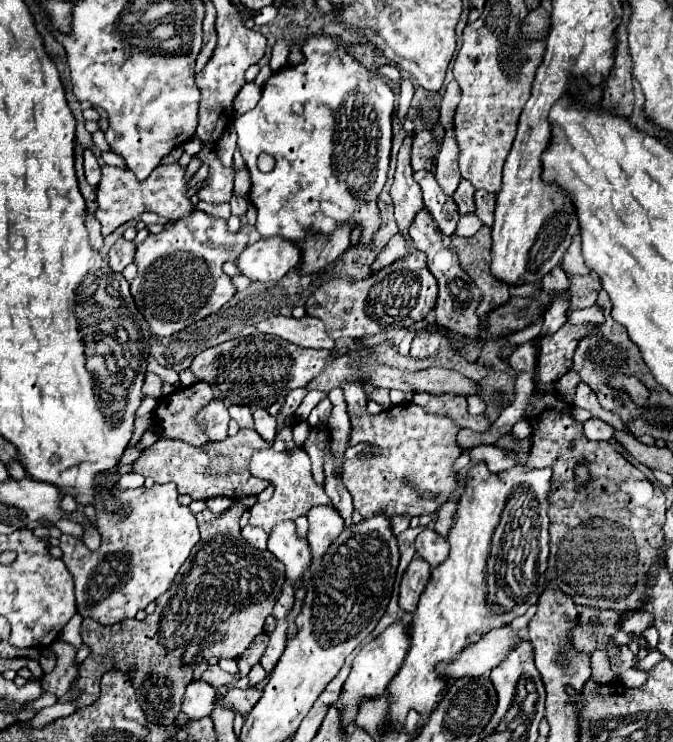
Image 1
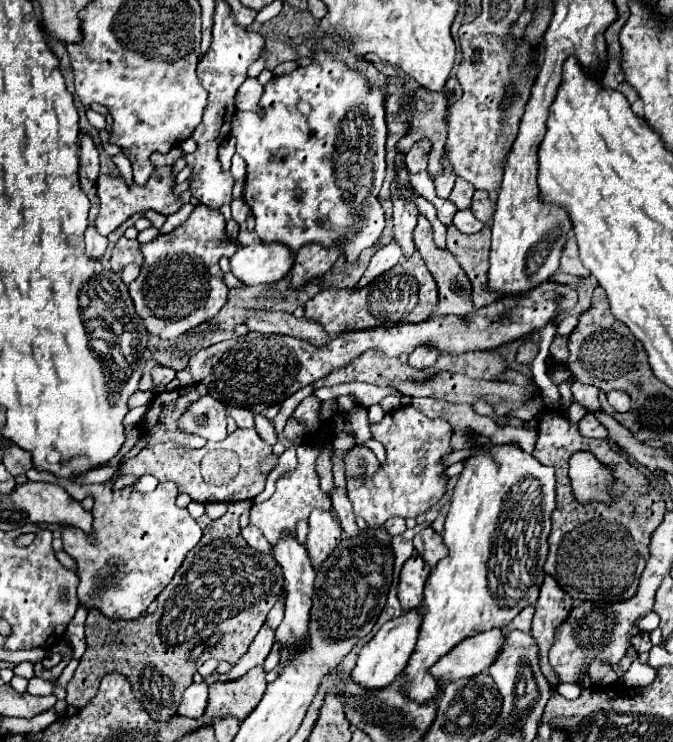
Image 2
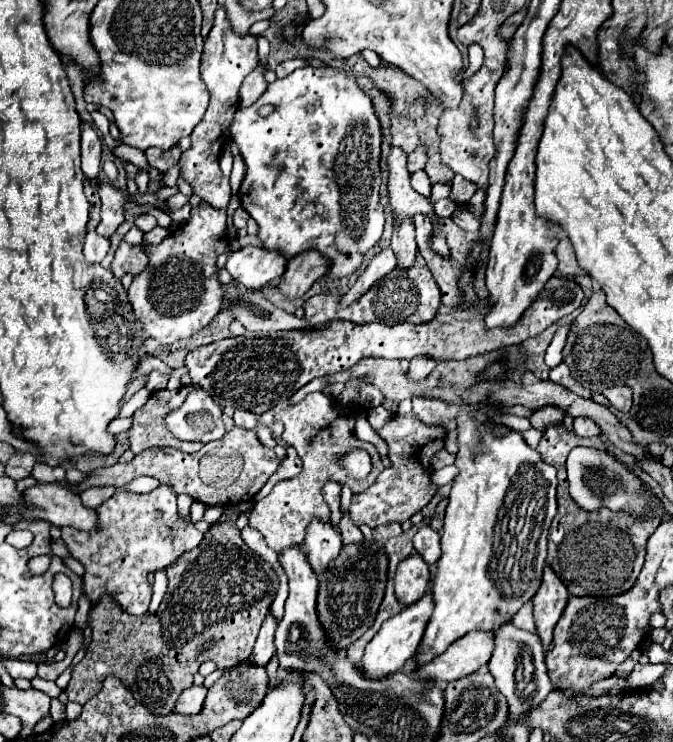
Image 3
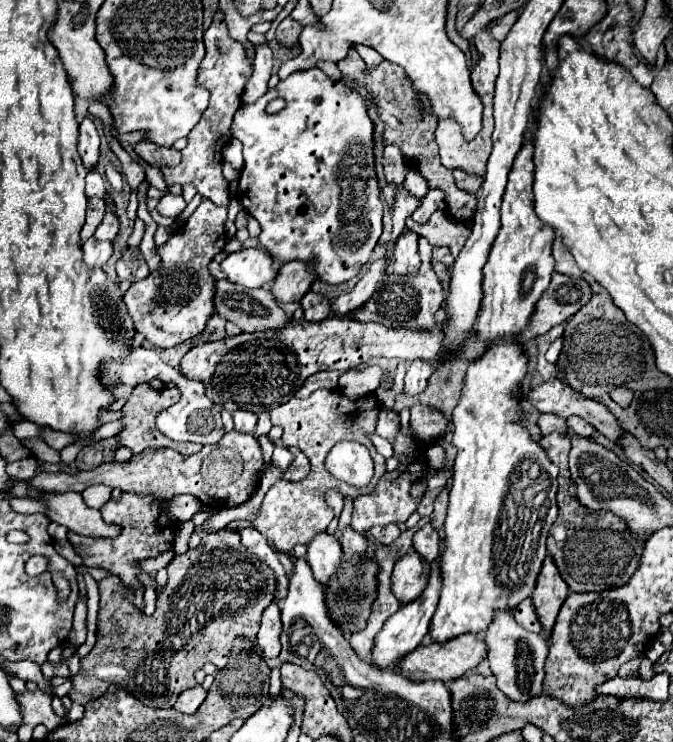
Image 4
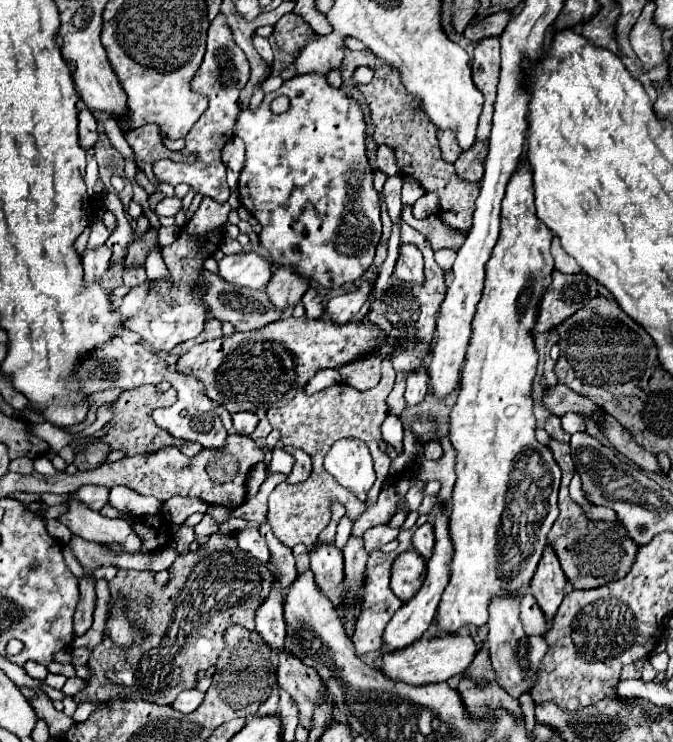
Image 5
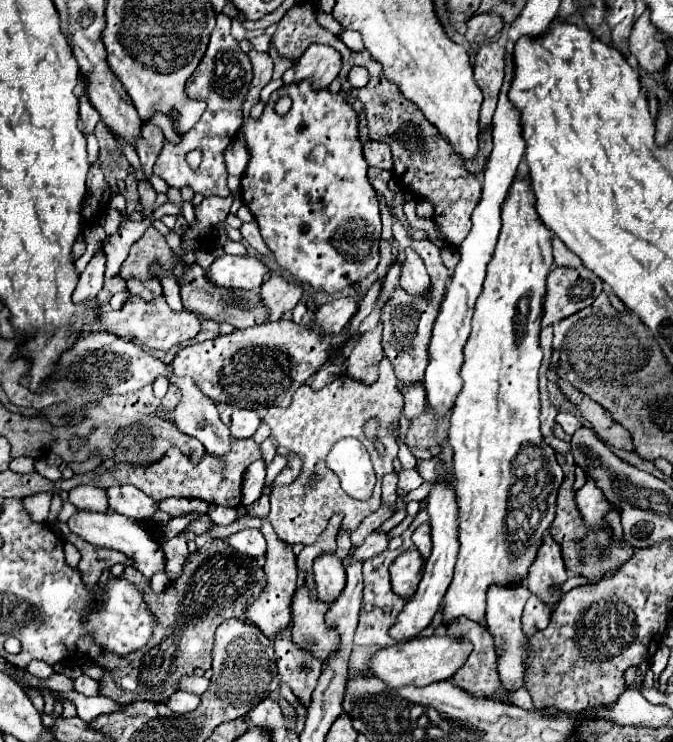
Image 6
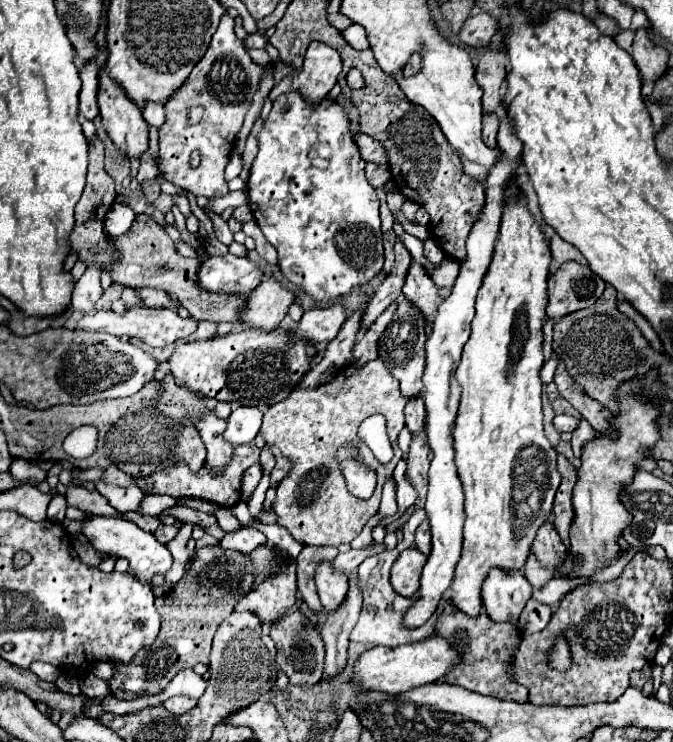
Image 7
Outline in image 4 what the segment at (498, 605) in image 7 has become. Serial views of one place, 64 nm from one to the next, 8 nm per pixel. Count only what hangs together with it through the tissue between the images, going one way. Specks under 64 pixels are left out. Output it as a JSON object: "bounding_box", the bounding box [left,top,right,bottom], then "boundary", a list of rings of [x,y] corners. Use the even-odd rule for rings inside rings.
{"bounding_box":[486,610,548,702],"boundary":[[[496,610],[492,624],[488,626],[486,632],[488,632],[488,636],[486,636],[488,662],[490,662],[494,676],[498,678],[500,690],[508,698],[520,700],[520,702],[528,702],[530,698],[540,696],[540,688],[542,688],[542,680],[544,680],[544,660],[548,654],[546,638],[542,634],[532,634],[532,632],[524,630],[514,620],[512,610]]]}

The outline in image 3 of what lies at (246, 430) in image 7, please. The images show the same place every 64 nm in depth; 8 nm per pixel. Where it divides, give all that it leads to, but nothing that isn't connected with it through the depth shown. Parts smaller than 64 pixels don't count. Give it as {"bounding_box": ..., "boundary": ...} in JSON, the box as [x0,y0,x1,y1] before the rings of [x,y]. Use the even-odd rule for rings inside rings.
{"bounding_box":[234,410,256,430],"boundary":[[[236,410],[234,412],[234,422],[238,428],[246,428],[246,430],[254,430],[256,428],[256,414],[248,412],[248,410]]]}

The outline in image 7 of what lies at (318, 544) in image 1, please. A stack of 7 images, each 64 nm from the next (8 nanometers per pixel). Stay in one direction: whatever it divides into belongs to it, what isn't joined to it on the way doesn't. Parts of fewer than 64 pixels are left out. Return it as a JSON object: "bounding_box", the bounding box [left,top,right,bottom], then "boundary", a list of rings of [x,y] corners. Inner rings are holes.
{"bounding_box":[316,562,348,614],"boundary":[[[322,562],[316,568],[316,586],[318,586],[322,606],[326,608],[328,614],[332,614],[346,600],[348,576],[342,572],[332,572],[332,568],[328,568],[328,564],[330,562]]]}

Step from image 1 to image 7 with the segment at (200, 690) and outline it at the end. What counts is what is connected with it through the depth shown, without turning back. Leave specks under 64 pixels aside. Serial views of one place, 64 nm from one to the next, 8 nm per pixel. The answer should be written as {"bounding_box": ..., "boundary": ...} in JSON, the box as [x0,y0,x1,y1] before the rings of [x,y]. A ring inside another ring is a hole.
{"bounding_box":[164,696,196,714],"boundary":[[[174,696],[174,698],[168,698],[164,702],[164,708],[168,712],[172,712],[172,714],[184,714],[184,712],[188,712],[194,706],[196,706],[196,700],[186,698],[186,696]]]}

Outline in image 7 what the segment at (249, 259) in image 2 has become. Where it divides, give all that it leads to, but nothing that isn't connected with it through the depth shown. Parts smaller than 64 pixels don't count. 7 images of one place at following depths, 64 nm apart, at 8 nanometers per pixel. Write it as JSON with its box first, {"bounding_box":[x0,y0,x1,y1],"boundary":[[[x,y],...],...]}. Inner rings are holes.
{"bounding_box":[196,254,260,294],"boundary":[[[232,254],[208,258],[196,274],[196,284],[214,294],[248,294],[260,280],[260,266],[248,258],[236,258]]]}

